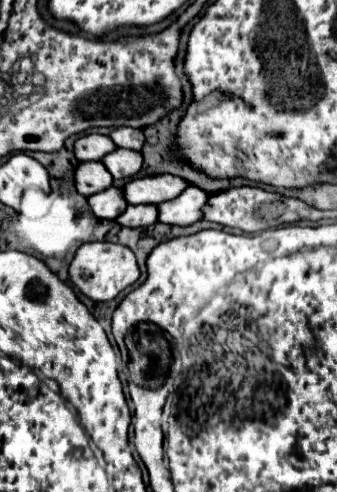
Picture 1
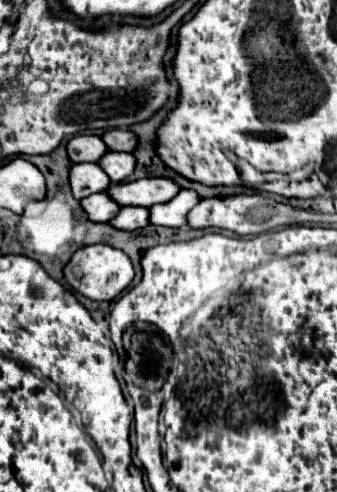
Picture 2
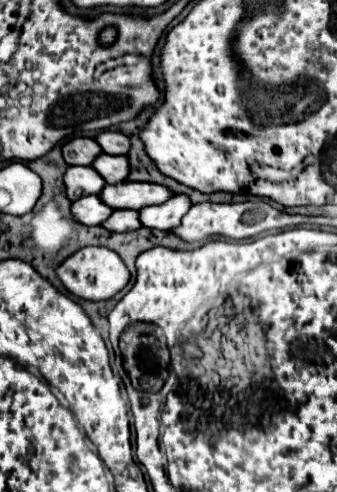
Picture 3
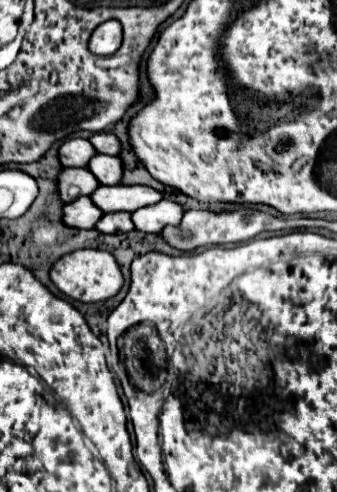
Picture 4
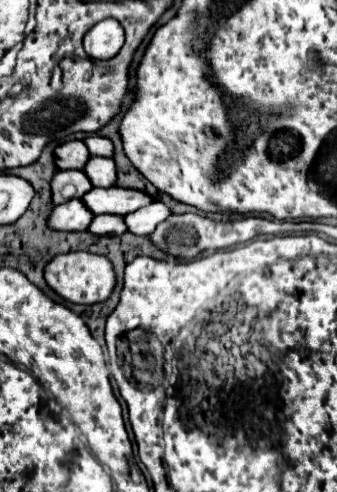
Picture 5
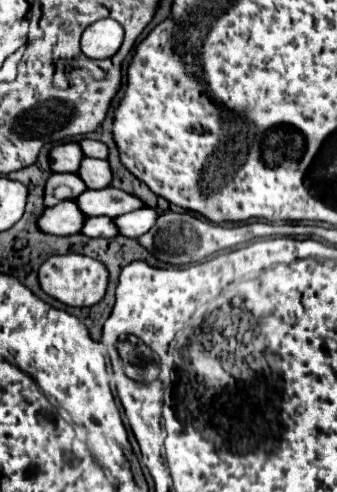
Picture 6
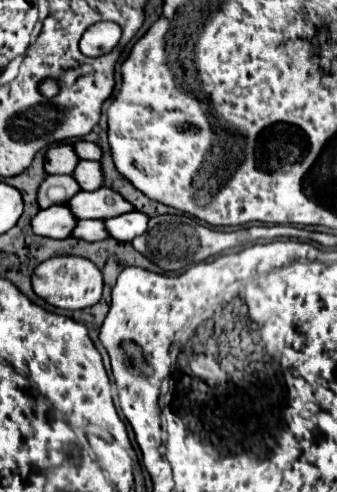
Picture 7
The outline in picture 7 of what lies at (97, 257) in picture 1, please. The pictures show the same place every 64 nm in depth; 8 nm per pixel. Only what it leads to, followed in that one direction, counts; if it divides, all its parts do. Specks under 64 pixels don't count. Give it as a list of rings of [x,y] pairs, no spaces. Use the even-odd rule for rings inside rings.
[[[54,256],[44,260],[32,276],[32,288],[34,292],[44,298],[48,304],[62,308],[62,310],[80,310],[90,308],[102,298],[104,278],[98,266],[86,258],[80,256]]]

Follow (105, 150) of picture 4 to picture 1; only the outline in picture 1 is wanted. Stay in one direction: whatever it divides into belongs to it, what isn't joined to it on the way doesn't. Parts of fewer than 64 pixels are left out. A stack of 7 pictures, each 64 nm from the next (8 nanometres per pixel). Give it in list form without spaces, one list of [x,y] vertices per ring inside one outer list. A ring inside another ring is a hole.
[[[116,128],[110,138],[118,144],[118,148],[140,150],[144,146],[144,132],[136,128]]]

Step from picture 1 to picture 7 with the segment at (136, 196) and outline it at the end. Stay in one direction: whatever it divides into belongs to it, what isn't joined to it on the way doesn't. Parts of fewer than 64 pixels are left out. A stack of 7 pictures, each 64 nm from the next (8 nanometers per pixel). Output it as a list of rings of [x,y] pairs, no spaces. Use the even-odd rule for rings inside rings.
[[[110,188],[78,192],[68,202],[68,206],[72,206],[72,212],[76,212],[76,218],[96,218],[96,220],[108,220],[134,210],[134,206],[126,198],[122,198],[118,192]]]

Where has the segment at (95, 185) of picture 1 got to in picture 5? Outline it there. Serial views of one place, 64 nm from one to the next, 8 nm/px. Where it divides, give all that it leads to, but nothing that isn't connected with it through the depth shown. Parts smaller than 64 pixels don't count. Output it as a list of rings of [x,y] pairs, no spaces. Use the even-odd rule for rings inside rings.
[[[58,170],[52,178],[52,202],[64,204],[72,198],[82,198],[94,186],[82,170]]]

